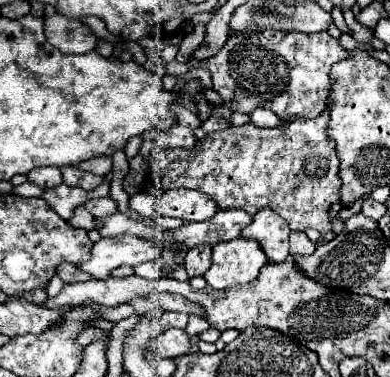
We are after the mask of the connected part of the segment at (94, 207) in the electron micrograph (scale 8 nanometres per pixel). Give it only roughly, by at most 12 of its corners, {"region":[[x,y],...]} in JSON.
{"region":[[111,197],[91,199],[91,213],[113,213]]}

